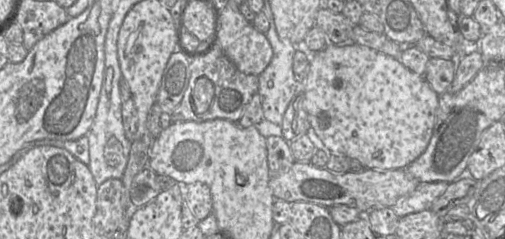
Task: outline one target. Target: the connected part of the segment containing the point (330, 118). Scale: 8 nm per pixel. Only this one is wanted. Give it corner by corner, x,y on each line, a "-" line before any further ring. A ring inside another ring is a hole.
354,43
345,44
329,44
323,50
316,52
310,63
310,70
304,84
303,108
308,115
311,130
323,143
324,147
335,155
344,155
350,160
358,161
365,169
376,170
396,170
405,169
413,161
415,161
427,148
433,135
436,122
436,111
439,105
438,95
424,79
407,67
405,67
399,59
393,58
382,52
360,46

